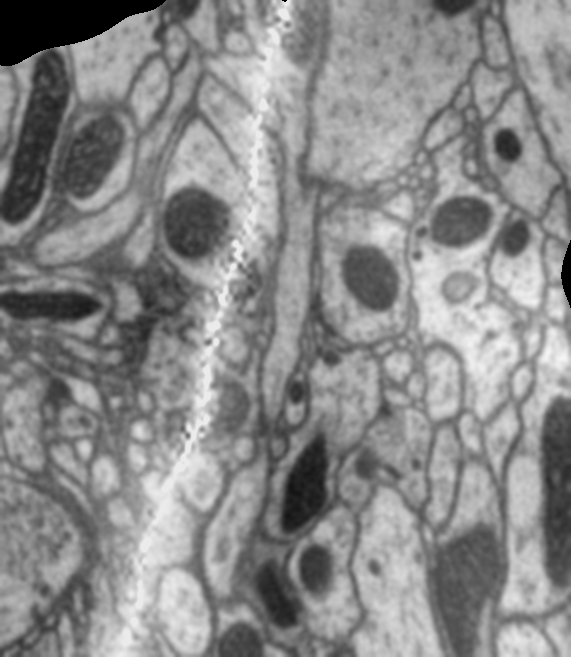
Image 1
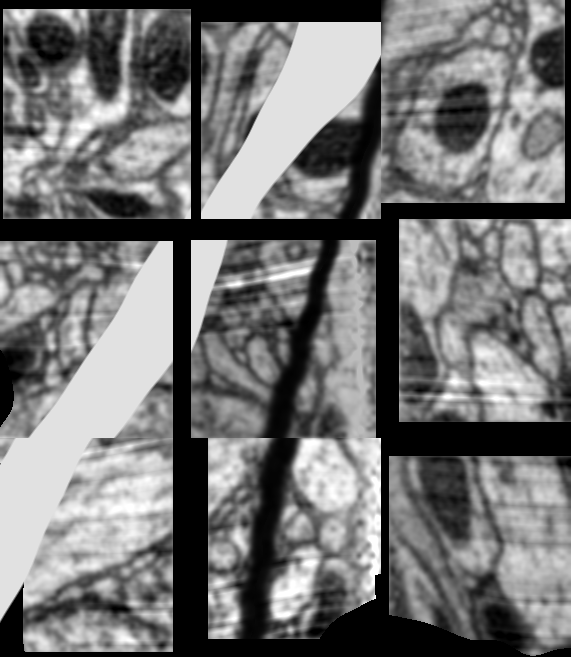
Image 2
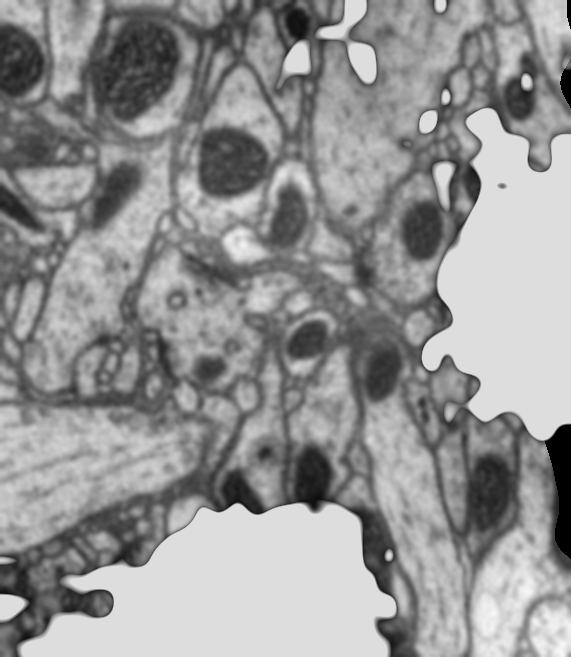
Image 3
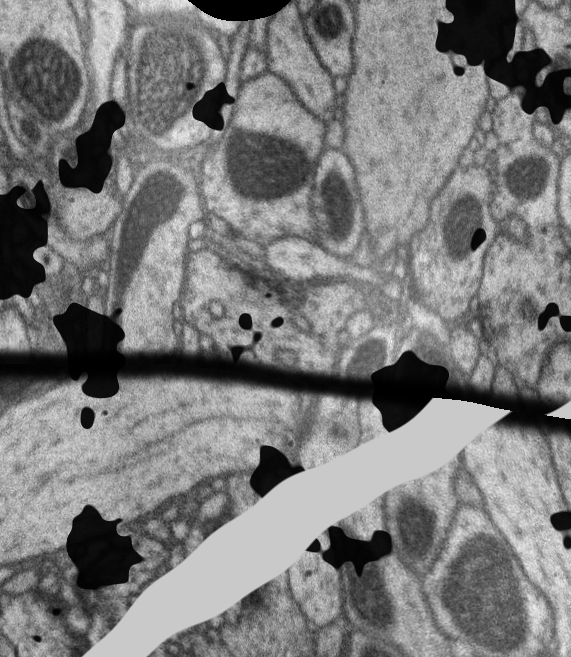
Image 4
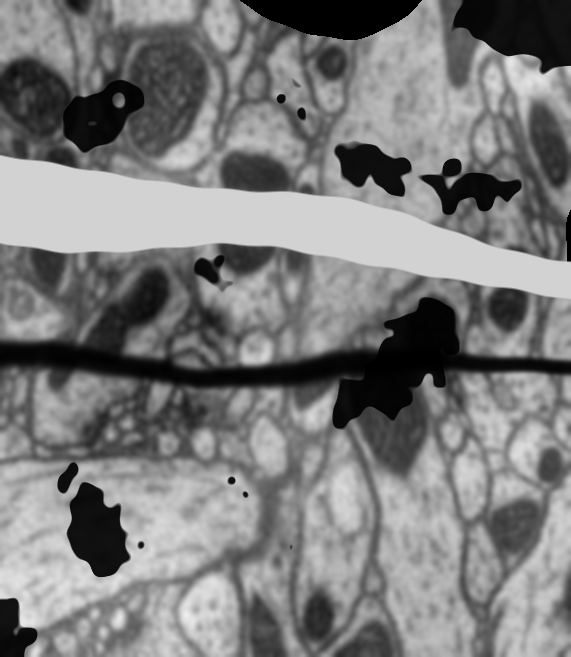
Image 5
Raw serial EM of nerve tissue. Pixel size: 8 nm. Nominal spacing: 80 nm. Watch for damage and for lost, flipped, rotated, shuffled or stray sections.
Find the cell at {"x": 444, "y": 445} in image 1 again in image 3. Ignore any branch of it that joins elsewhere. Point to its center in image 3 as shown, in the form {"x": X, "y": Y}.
{"x": 454, "y": 476}

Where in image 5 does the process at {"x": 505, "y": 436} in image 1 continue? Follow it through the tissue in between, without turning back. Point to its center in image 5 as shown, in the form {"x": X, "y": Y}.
{"x": 537, "y": 457}

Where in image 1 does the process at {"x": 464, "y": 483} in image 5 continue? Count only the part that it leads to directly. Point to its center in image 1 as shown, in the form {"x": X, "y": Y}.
{"x": 444, "y": 396}

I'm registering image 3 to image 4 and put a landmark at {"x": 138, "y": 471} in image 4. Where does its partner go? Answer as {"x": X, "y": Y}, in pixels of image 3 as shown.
{"x": 59, "y": 497}

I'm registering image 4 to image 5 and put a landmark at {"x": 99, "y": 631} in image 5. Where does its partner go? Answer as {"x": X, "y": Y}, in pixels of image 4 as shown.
{"x": 174, "y": 534}

